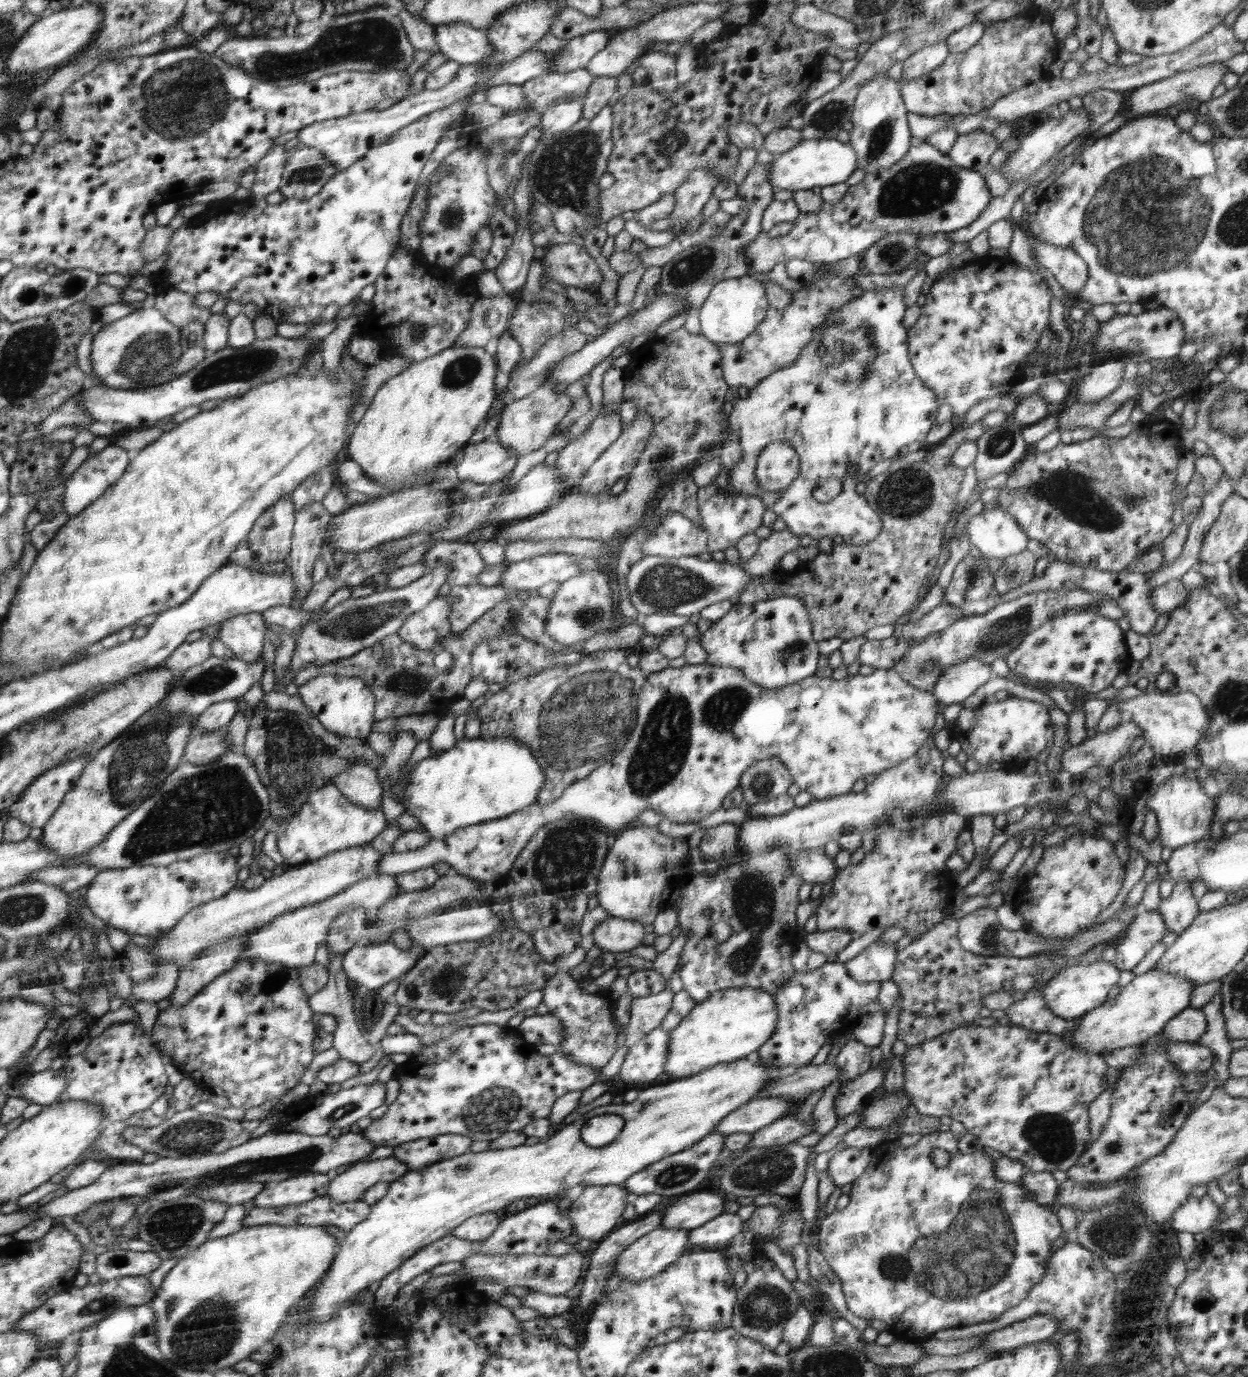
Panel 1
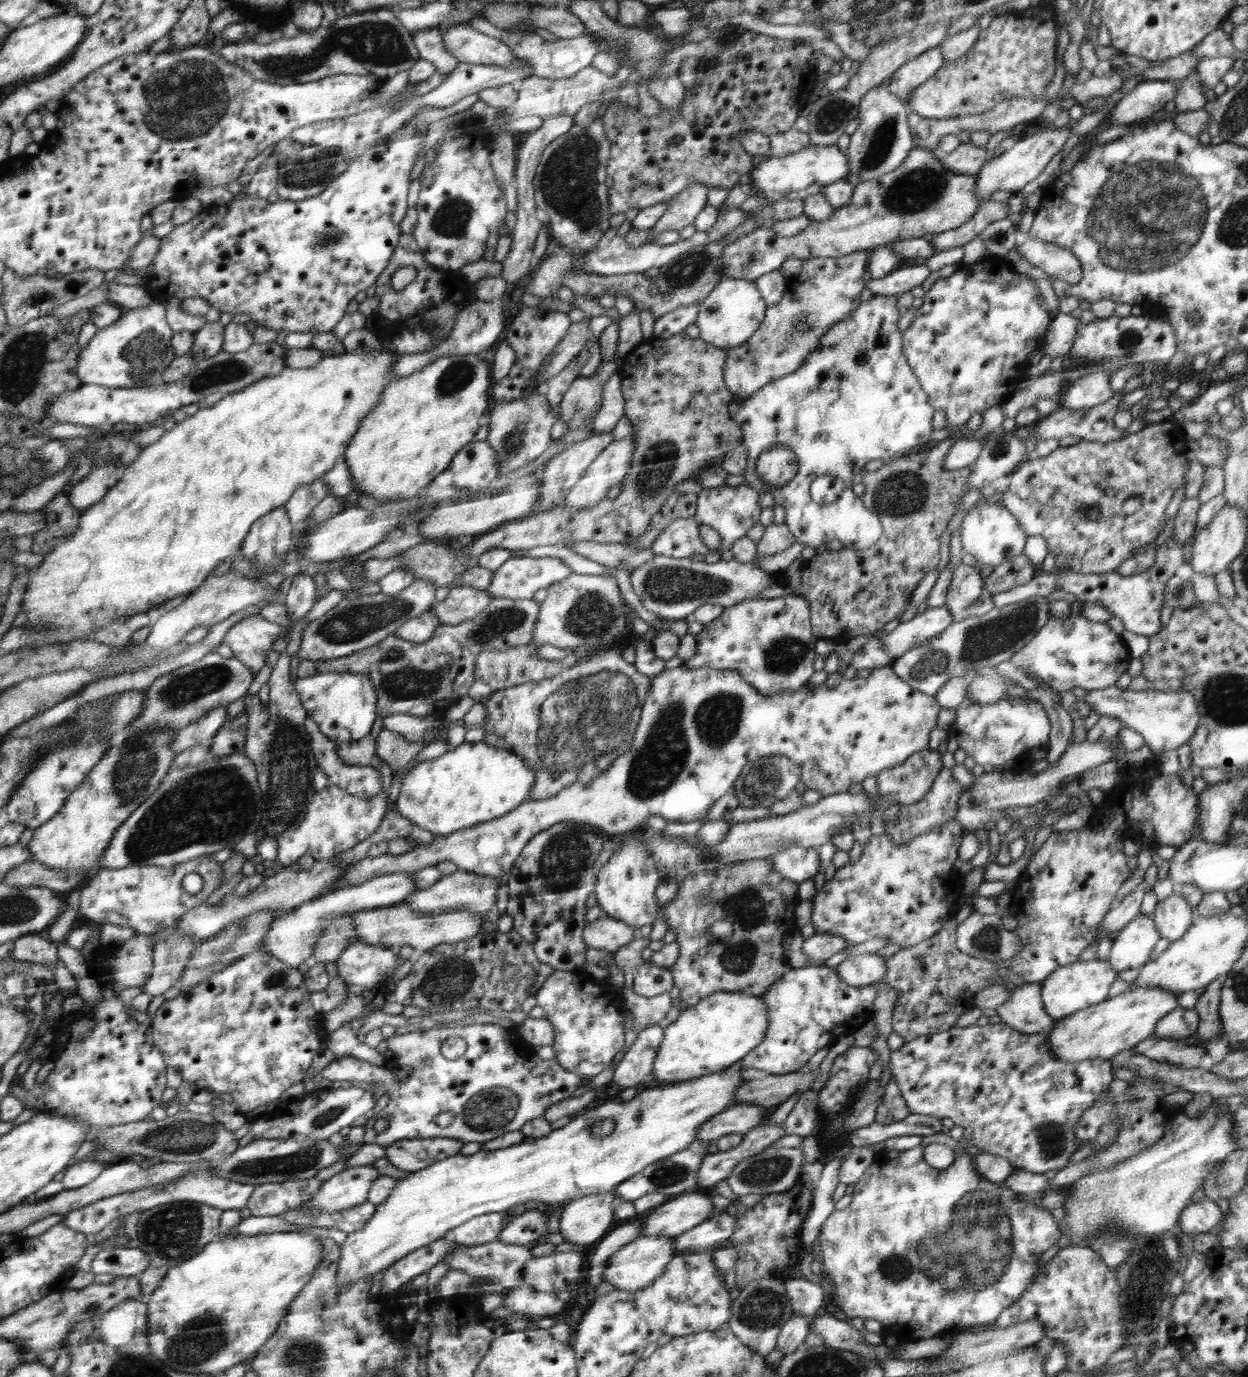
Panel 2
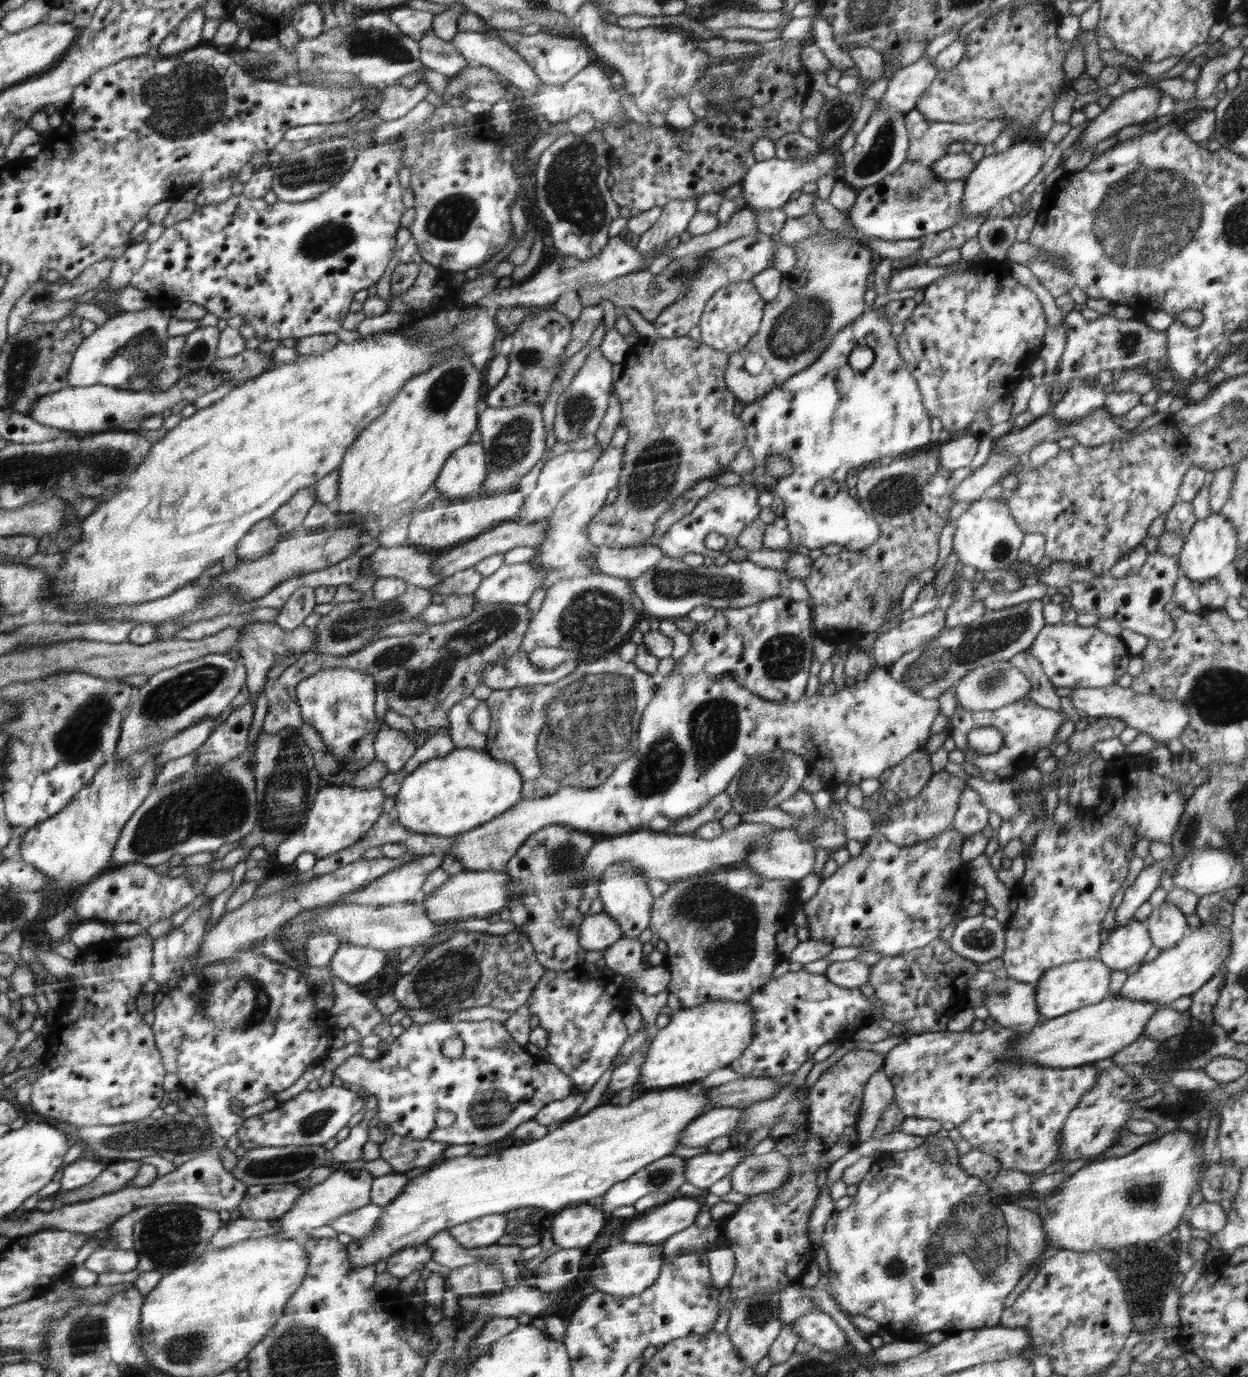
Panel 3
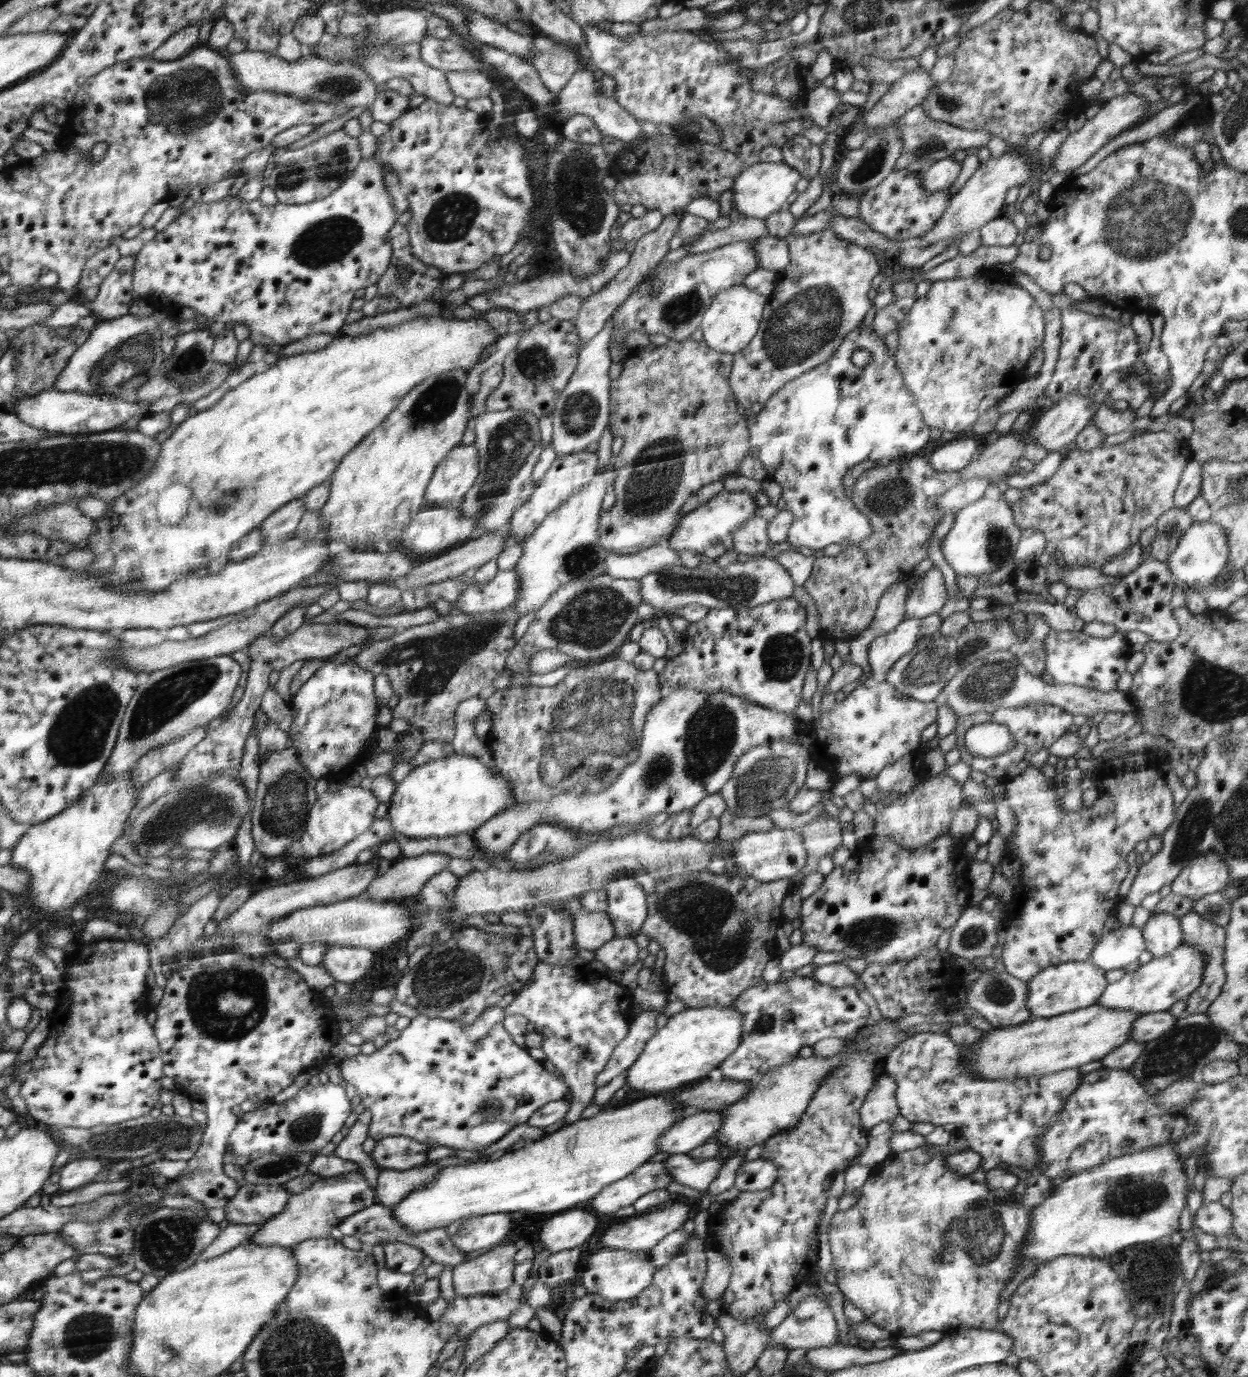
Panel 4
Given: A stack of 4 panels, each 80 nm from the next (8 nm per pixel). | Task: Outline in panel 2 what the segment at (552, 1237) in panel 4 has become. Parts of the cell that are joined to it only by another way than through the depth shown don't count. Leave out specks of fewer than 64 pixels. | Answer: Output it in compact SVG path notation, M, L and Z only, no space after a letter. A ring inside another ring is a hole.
M613 1190L610 1192L597 1192L596 1194L583 1196L581 1199L575 1198L564 1206L557 1231L562 1234L568 1244L584 1246L596 1242L608 1230L610 1224L617 1222L614 1217L614 1209L610 1207L610 1203L615 1198L617 1196Z

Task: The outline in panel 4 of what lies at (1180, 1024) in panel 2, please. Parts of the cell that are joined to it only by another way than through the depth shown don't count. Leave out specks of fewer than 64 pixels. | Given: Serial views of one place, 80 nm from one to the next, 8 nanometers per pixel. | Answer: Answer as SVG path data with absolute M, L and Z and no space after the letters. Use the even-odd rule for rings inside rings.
M1168 1011L1152 1012L1143 1014L1137 1018L1138 1022L1134 1022L1134 1028L1130 1032L1130 1041L1146 1044L1160 1036L1170 1032L1176 1024L1177 1017L1172 1016Z

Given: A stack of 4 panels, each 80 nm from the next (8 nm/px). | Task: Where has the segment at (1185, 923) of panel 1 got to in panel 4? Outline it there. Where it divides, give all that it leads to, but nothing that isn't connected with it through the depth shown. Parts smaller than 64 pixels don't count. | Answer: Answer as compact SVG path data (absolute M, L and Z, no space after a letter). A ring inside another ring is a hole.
M1170 913L1153 914L1142 929L1146 951L1154 958L1170 955L1183 943L1180 928L1180 917Z

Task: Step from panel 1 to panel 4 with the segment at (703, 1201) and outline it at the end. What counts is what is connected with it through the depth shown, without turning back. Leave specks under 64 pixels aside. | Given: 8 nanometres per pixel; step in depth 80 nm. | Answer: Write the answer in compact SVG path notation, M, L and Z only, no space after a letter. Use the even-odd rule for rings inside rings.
M672 1200L667 1207L624 1219L605 1230L600 1238L600 1246L630 1252L649 1250L670 1232L683 1228L688 1220L691 1205L692 1200Z

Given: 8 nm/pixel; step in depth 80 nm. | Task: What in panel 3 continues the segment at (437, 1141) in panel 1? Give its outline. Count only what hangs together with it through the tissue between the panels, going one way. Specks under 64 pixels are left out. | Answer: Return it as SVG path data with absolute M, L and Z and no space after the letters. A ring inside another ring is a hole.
M393 1135L379 1144L379 1157L386 1160L394 1172L403 1174L415 1168L424 1168L438 1158L443 1158L448 1145L451 1144Z

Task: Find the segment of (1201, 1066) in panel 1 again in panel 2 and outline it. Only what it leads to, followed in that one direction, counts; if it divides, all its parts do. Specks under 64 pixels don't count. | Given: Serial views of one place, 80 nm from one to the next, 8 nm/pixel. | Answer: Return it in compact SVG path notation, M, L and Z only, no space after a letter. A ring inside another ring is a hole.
M1155 1035L1135 1044L1133 1050L1155 1061L1164 1061L1187 1069L1200 1067L1200 1058L1206 1050L1184 1044L1180 1039L1160 1039Z

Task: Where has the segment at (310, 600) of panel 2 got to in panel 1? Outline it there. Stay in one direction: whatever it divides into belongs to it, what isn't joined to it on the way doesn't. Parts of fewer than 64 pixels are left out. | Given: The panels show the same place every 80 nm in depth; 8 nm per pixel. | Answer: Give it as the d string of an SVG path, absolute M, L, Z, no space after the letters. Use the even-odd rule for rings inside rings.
M320 502L296 512L289 553L289 571L295 586L295 597L289 605L293 609L301 606L313 587L312 569L315 560L320 557L325 543L323 534L332 517L334 515L326 512Z

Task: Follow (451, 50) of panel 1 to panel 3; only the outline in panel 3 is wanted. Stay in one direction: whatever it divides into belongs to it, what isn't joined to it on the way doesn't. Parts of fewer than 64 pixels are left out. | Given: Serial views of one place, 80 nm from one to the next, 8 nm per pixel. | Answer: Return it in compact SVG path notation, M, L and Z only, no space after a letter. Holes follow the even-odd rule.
M481 31L456 32L454 46L471 64L489 67L523 92L531 94L540 87L532 66L506 42L494 40Z

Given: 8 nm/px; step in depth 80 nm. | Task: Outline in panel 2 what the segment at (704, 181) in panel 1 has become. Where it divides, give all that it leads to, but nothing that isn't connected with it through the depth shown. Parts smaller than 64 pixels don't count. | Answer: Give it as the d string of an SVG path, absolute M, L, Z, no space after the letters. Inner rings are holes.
M695 182L680 195L669 200L667 212L662 214L662 218L656 222L656 225L649 229L651 236L672 229L680 232L686 226L692 225L698 214L706 206L709 189L701 182Z

